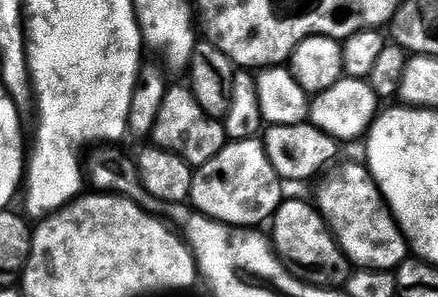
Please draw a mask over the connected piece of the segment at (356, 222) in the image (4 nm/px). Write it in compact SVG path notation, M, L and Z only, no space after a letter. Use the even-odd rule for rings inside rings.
M348 162L341 170L333 169L314 197L315 205L328 223L340 250L353 267L365 270L395 271L409 257L410 247L404 241L400 225L393 218L376 183L368 173L367 165Z

